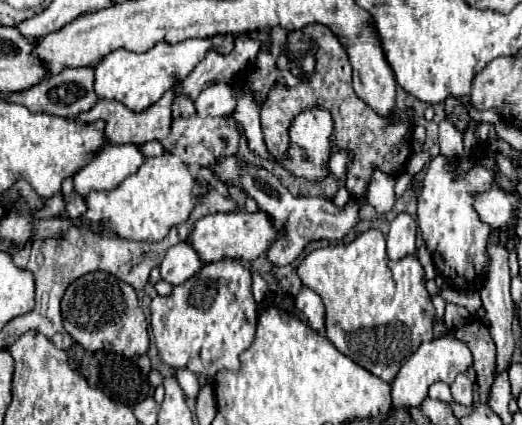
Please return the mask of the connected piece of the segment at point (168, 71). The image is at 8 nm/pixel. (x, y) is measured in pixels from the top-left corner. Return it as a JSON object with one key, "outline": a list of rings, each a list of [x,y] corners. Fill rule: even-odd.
{"outline":[[[253,30],[253,32],[245,32],[245,34],[215,34],[215,36],[209,36],[209,38],[183,40],[183,42],[177,42],[177,44],[159,42],[151,50],[147,50],[143,54],[129,52],[125,48],[113,50],[95,66],[95,90],[97,90],[97,96],[125,102],[125,106],[129,106],[129,110],[141,112],[141,110],[153,106],[177,82],[185,80],[193,72],[193,68],[205,58],[207,50],[215,48],[219,54],[225,56],[225,54],[229,54],[233,50],[235,40],[239,36],[259,40],[263,50],[269,50],[269,46],[271,46],[269,32]]]}

